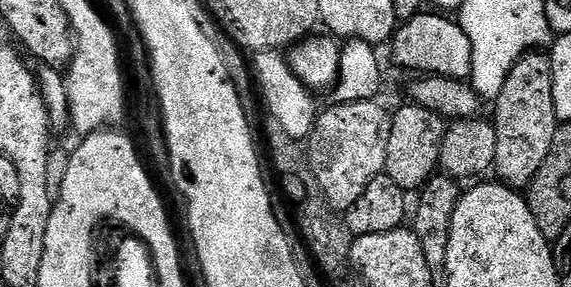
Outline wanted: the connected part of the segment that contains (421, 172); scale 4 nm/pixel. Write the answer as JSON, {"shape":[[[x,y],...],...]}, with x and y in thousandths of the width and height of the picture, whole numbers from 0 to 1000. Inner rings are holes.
{"shape":[[[715,355],[709,366],[709,376],[685,394],[687,436],[683,495],[676,505],[673,610],[681,613],[711,676],[722,676],[722,666],[727,672],[741,659],[743,645],[765,610],[781,422],[778,408],[736,376],[725,359]]]}

